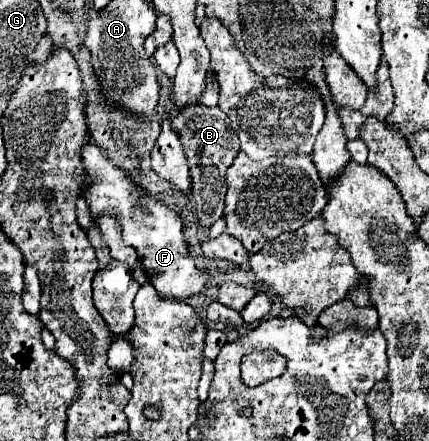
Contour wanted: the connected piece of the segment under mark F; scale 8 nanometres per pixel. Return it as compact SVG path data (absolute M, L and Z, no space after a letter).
M86 145L82 149L82 161L86 173L92 177L92 185L86 189L84 197L86 203L90 205L94 219L100 213L118 217L118 221L122 223L122 237L128 245L136 249L140 263L144 265L154 289L162 297L186 299L208 287L210 275L196 269L194 261L188 255L180 217L174 211L170 211L162 201L144 195L144 191L136 187L136 183L126 175L126 171L114 167L110 159L96 145Z

